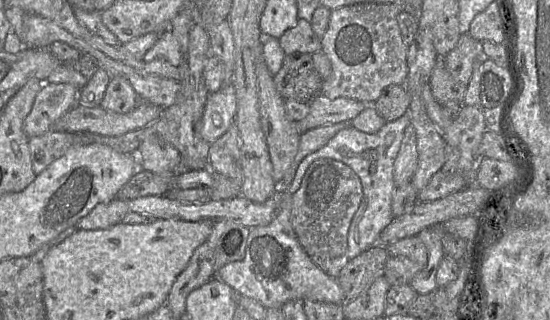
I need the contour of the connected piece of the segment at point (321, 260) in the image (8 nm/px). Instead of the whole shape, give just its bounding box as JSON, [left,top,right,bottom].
[291,159,363,278]

